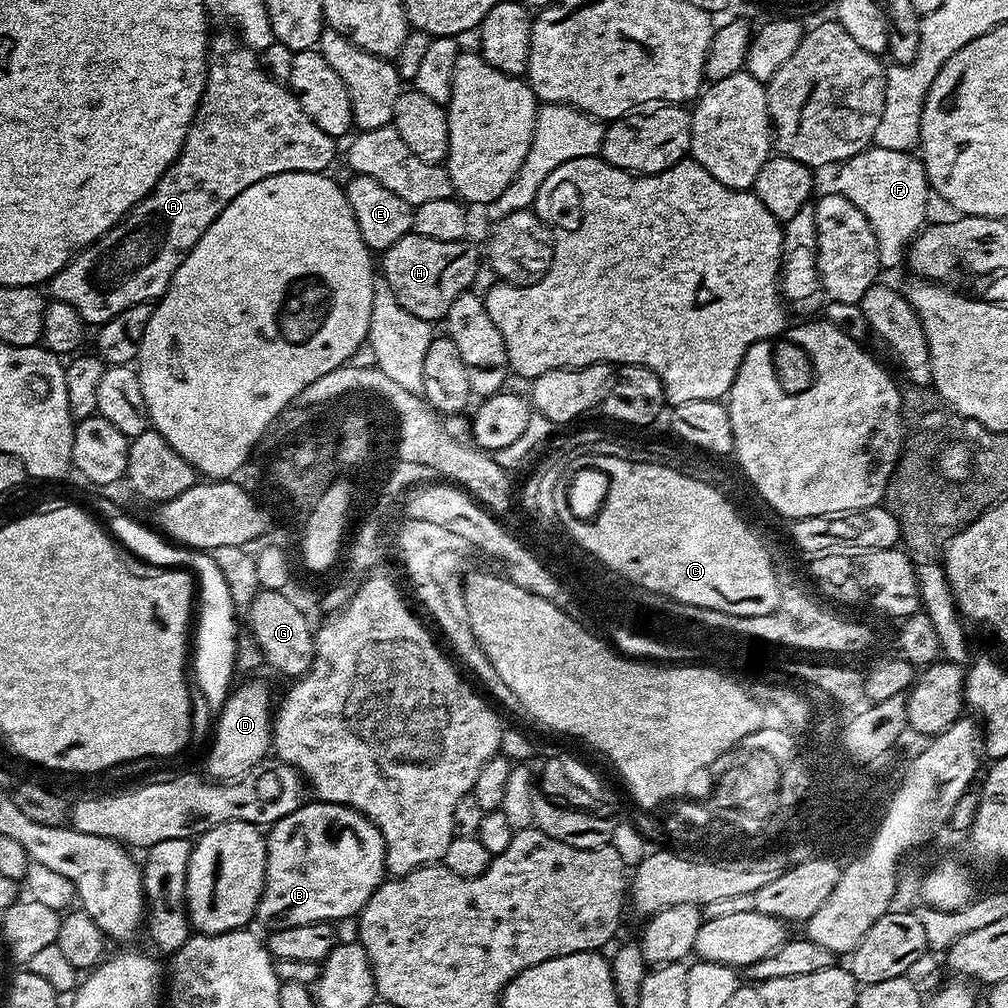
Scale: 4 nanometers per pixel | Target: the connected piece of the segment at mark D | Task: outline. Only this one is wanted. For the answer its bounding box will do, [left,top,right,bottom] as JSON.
[207,684,274,782]

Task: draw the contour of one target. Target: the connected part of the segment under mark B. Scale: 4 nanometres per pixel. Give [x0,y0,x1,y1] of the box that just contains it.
[255,802,386,930]

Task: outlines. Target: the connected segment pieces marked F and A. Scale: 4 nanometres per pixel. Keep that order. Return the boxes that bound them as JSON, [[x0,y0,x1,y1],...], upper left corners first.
[[835,146,930,269],[51,31,337,326]]

